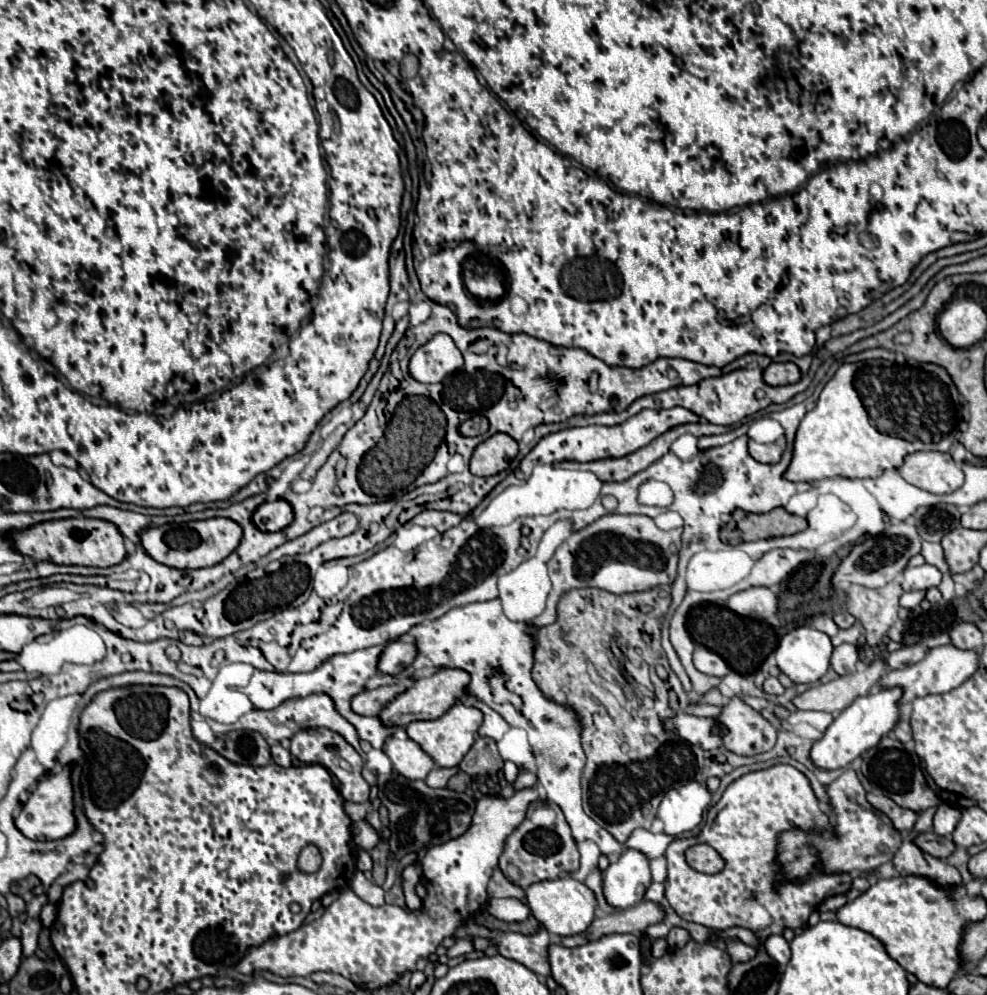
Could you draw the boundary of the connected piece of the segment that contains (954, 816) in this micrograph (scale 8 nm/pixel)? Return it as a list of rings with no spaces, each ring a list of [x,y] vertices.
[[[939,804],[935,818],[933,818],[933,832],[939,836],[951,836],[959,818],[961,818],[961,812],[957,808],[947,806],[947,804]]]

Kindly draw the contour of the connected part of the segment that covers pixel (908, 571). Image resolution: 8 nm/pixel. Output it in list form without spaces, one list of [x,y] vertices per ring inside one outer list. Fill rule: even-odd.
[[[923,564],[923,566],[915,566],[915,568],[905,568],[901,588],[905,592],[929,590],[929,588],[937,586],[939,582],[941,582],[941,572],[931,564]]]

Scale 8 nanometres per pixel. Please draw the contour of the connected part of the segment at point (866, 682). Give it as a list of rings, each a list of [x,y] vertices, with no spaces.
[[[877,656],[873,664],[861,664],[855,674],[839,676],[829,684],[819,684],[803,694],[797,694],[793,698],[793,704],[799,710],[825,710],[825,712],[843,710],[857,696],[871,692],[871,688],[879,682],[879,678],[885,672],[887,668],[883,668],[883,660]]]

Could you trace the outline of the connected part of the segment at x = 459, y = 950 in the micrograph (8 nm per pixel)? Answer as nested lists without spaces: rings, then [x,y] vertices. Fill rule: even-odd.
[[[457,940],[449,950],[447,950],[447,956],[453,958],[453,956],[461,956],[461,954],[467,954],[473,950],[473,944],[469,940]]]

